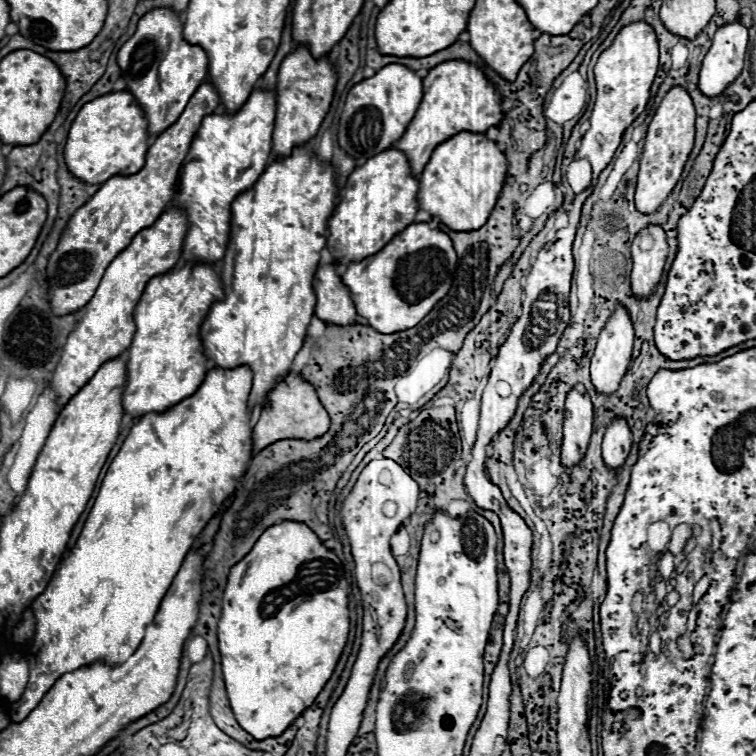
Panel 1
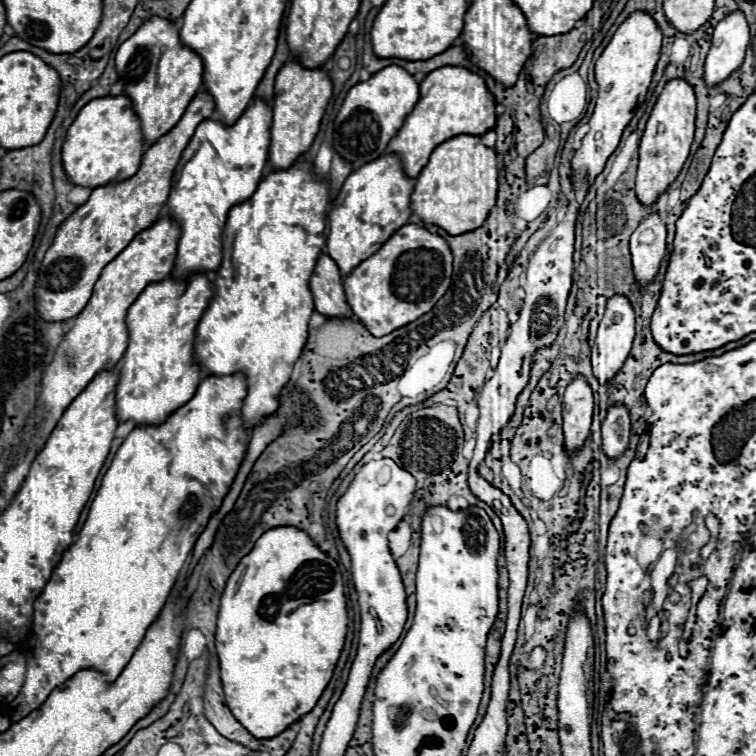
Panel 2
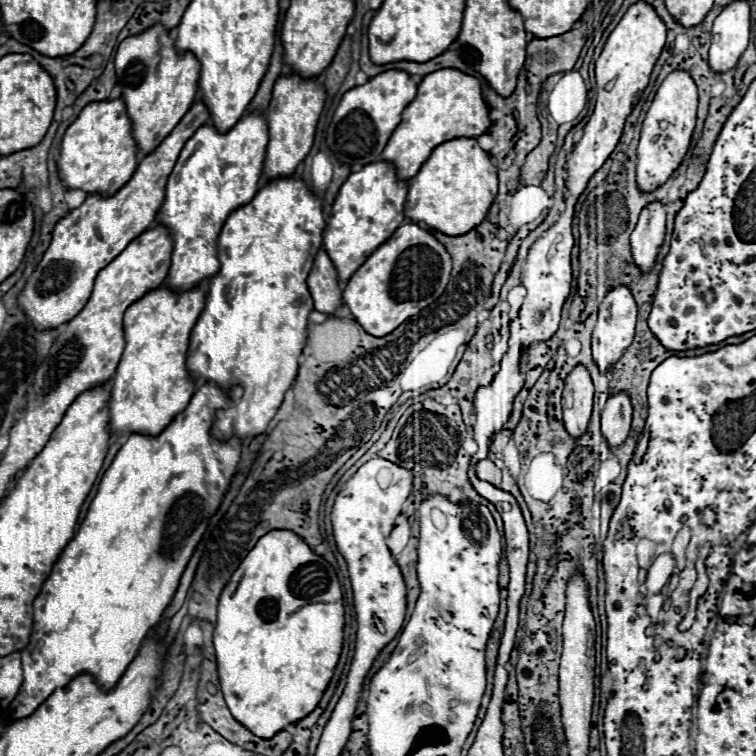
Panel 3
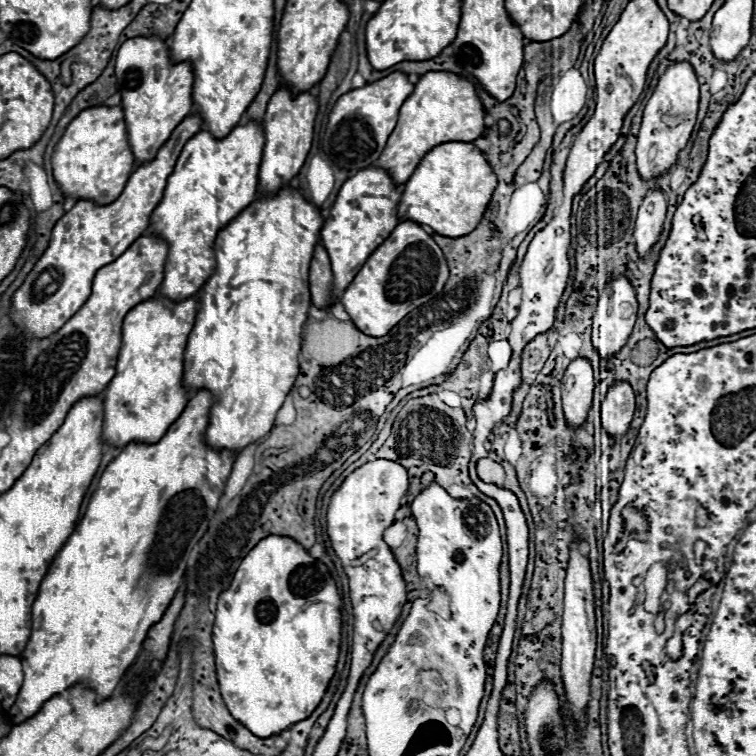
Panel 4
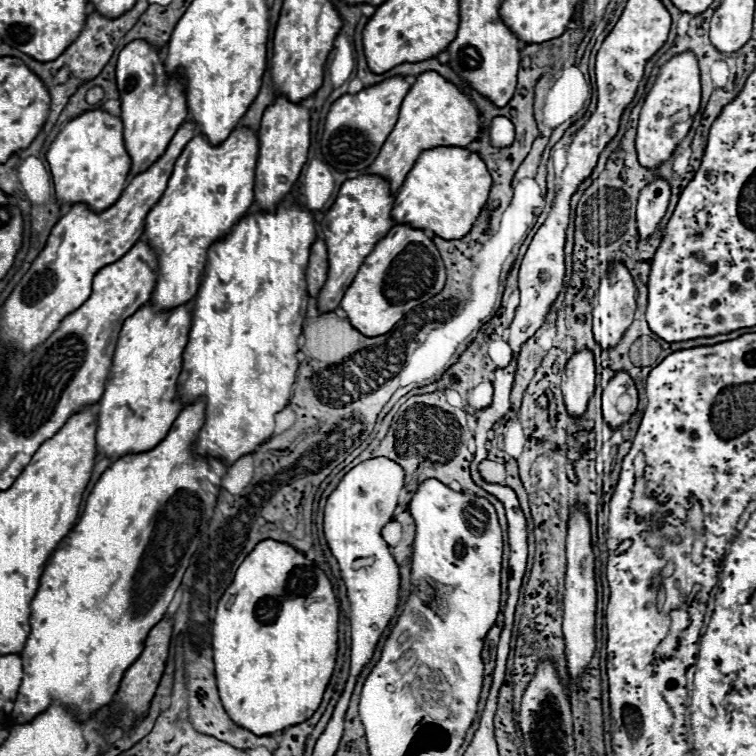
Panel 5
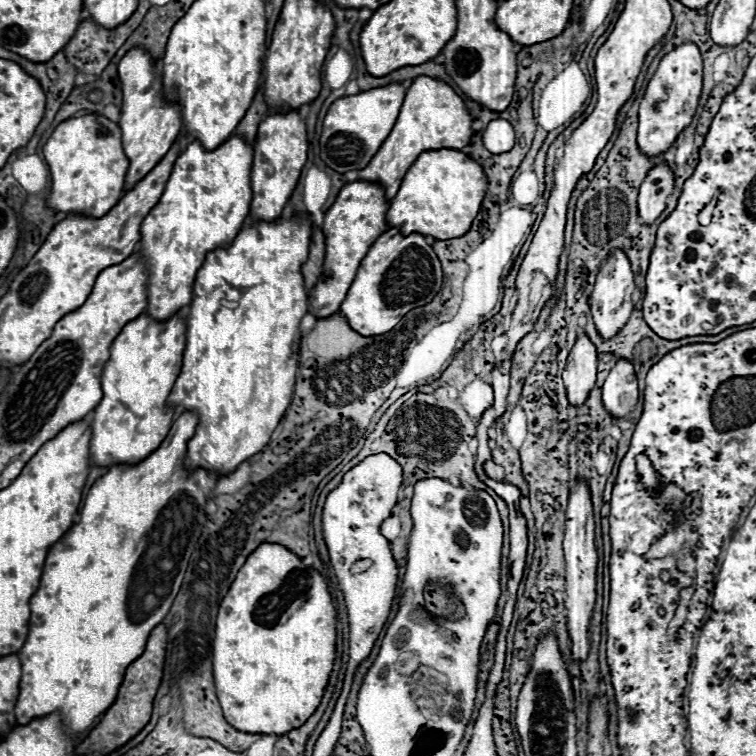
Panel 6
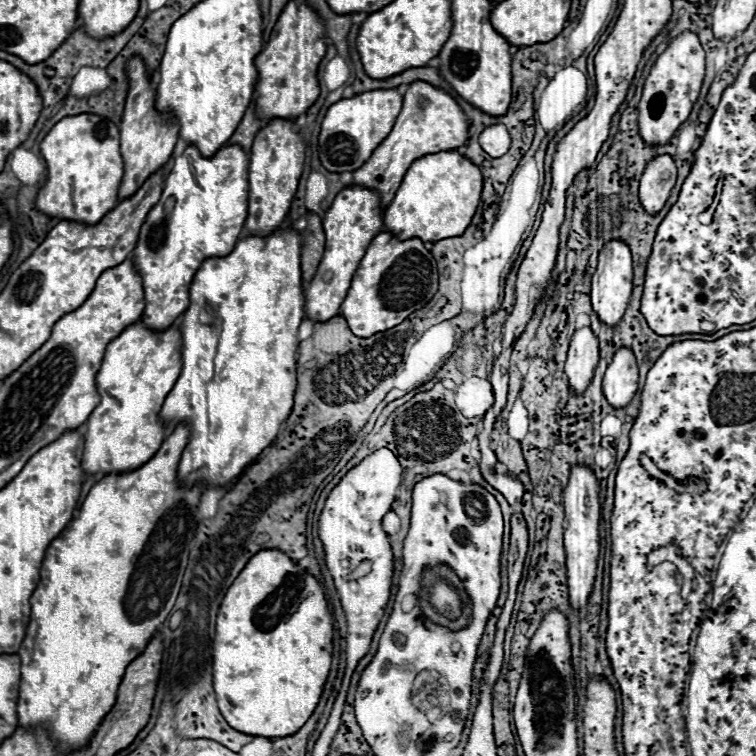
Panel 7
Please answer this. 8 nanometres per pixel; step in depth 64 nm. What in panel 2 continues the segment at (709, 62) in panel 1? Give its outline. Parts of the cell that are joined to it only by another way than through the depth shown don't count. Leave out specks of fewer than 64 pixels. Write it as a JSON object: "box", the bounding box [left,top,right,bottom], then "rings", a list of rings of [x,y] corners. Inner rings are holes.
{"box":[704,12,750,88],"rings":[[[734,12],[718,22],[712,34],[712,48],[704,62],[704,82],[708,88],[720,86],[742,66],[748,42],[750,32],[742,12]]]}

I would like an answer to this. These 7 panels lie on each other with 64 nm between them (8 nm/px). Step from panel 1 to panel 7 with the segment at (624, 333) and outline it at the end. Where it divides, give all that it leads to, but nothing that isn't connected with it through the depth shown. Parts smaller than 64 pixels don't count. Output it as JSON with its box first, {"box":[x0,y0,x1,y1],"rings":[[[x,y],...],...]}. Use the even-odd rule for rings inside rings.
{"box":[590,240,632,328],"rings":[[[620,240],[608,242],[600,252],[598,268],[596,268],[596,274],[592,278],[592,290],[590,290],[592,308],[594,308],[596,316],[598,316],[598,320],[604,326],[614,328],[622,320],[622,316],[624,316],[624,312],[628,308],[630,294],[632,294],[632,256],[630,256],[630,250]]]}

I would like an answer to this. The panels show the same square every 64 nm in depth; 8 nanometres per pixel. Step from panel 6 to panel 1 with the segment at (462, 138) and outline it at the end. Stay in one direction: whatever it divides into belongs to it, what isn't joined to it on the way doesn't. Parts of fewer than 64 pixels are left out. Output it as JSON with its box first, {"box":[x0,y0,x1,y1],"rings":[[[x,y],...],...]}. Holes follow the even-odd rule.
{"box":[394,60,504,174],"rings":[[[450,60],[434,66],[424,78],[424,98],[422,104],[408,124],[404,136],[394,142],[394,148],[402,150],[412,166],[414,174],[420,174],[428,164],[432,150],[452,138],[458,132],[486,132],[492,126],[498,126],[504,118],[500,108],[502,98],[496,92],[494,84],[486,78],[486,74],[472,62],[466,60]]]}

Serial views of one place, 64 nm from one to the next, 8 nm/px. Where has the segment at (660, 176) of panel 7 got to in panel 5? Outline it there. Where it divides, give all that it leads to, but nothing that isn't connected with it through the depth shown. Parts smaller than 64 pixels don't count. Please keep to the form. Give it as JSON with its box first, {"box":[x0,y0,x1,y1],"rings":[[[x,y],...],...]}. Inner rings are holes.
{"box":[638,180,670,240],"rings":[[[654,180],[650,182],[640,198],[638,198],[638,236],[642,240],[648,240],[660,226],[660,220],[666,214],[666,206],[668,206],[668,198],[670,198],[670,186],[664,180]]]}

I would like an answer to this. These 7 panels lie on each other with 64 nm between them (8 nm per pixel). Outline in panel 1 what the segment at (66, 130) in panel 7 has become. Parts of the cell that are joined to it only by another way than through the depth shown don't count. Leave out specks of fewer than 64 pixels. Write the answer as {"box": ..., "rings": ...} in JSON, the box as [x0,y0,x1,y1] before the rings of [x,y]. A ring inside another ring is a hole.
{"box":[64,90,150,184],"rings":[[[128,90],[110,92],[82,106],[70,126],[64,146],[64,160],[70,172],[82,182],[102,184],[116,174],[136,174],[146,162],[146,152],[150,146],[148,140],[148,122],[136,98]]]}

